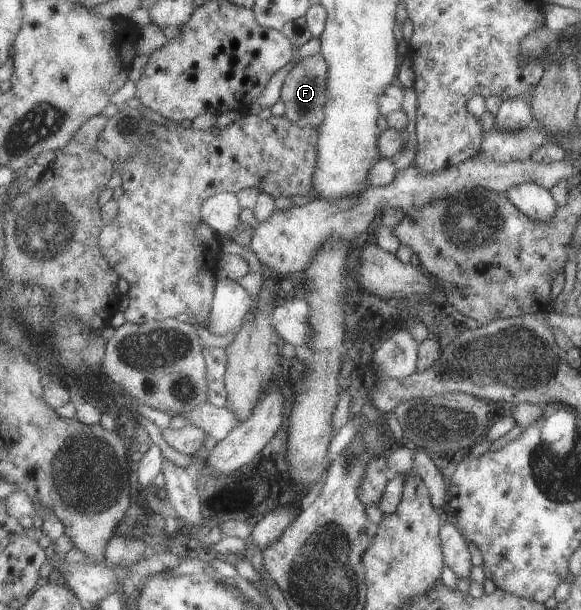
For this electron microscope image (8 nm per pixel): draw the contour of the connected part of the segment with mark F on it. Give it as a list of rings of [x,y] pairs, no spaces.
[[[322,52],[314,56],[305,56],[290,71],[282,88],[282,101],[286,105],[286,115],[302,127],[320,128],[327,118],[327,107],[331,95],[329,93],[330,62]]]

